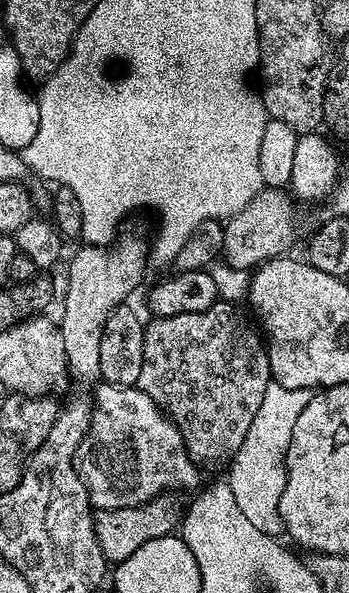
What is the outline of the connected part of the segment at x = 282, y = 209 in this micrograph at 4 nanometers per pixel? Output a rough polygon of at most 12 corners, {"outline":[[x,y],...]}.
{"outline":[[265,187],[223,225],[225,265],[251,271],[296,238],[287,191]]}

